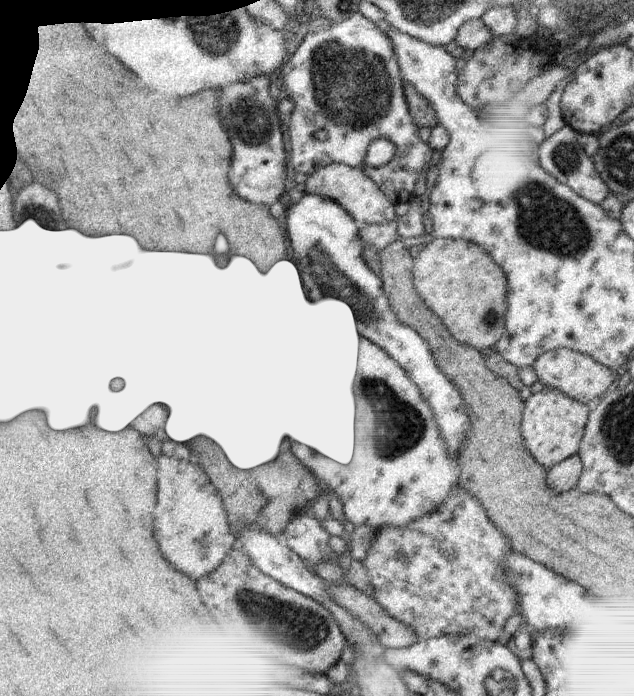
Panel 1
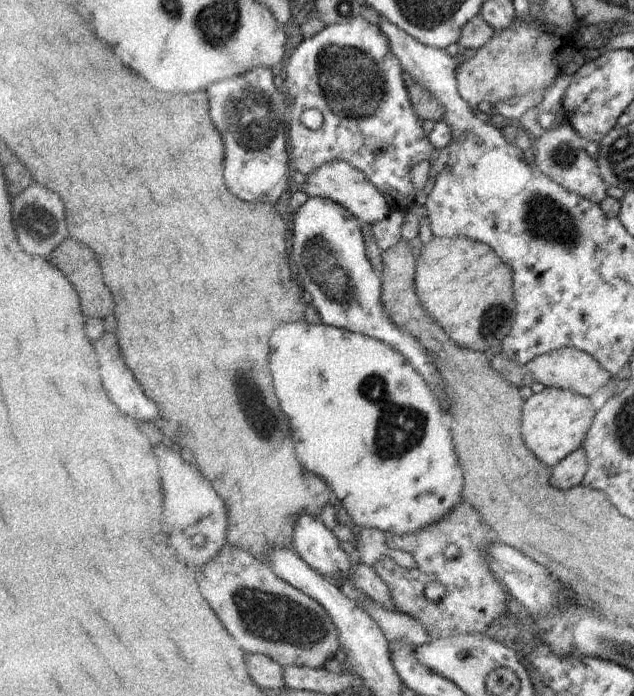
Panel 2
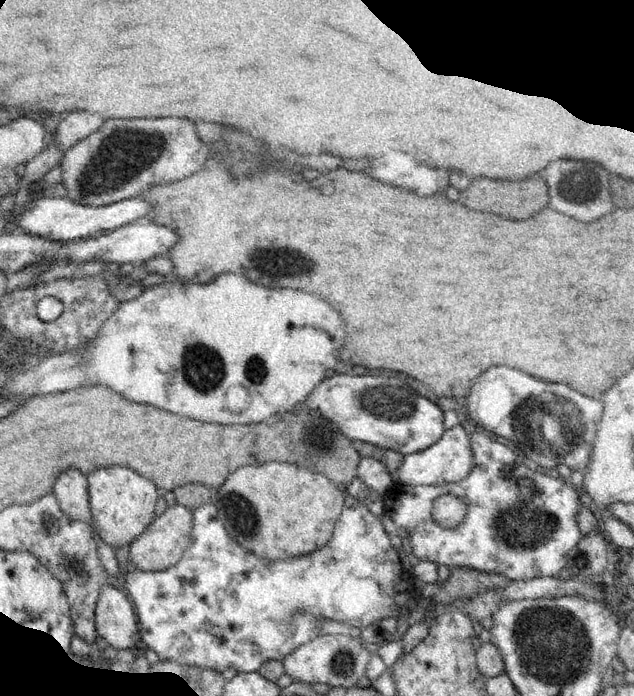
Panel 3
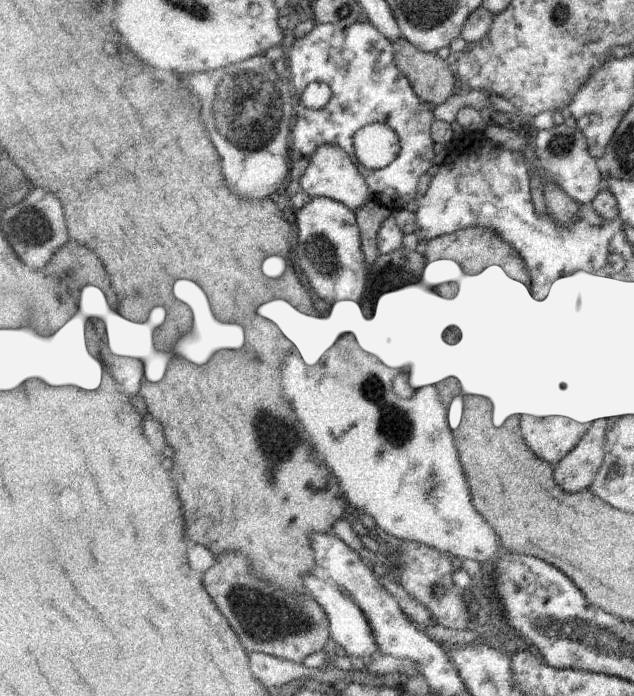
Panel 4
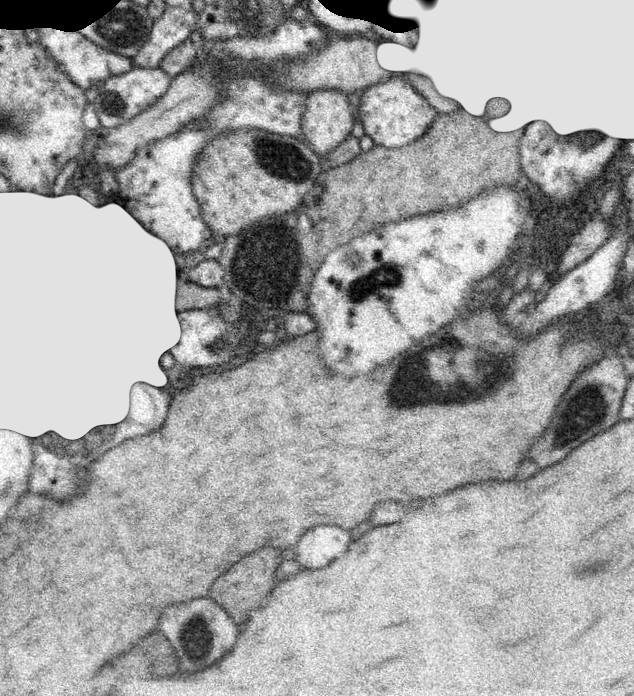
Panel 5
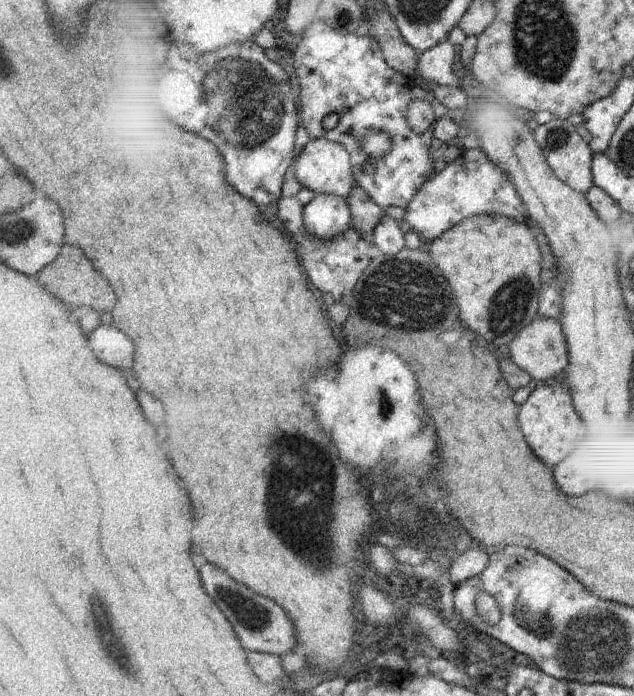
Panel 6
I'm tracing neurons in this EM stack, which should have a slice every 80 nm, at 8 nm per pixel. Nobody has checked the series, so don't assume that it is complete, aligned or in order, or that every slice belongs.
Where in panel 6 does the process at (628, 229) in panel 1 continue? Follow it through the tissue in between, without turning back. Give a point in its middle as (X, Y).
(632, 194)

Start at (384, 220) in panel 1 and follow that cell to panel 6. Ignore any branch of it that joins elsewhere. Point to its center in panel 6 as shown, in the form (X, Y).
(324, 166)

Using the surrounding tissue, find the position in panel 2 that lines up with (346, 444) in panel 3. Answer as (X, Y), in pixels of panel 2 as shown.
(380, 270)

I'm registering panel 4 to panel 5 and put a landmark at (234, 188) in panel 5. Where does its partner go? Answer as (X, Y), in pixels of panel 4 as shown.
(476, 263)

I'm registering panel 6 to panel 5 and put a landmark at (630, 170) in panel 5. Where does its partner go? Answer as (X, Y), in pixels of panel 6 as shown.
(499, 659)

